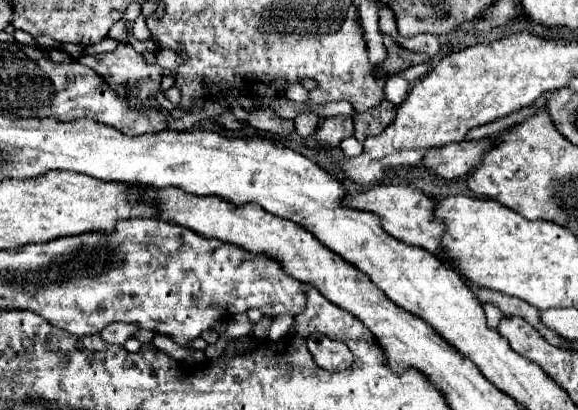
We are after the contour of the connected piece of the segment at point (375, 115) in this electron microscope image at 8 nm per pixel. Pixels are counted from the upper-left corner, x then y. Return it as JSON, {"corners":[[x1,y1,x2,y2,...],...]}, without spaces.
{"corners":[[381,102,379,106,359,114,355,112,353,114,353,120,355,120,355,138,359,142,363,142,365,138,369,136,375,136,383,130,383,126,387,126,387,122,391,122,391,114,395,112,395,106,391,102]]}

